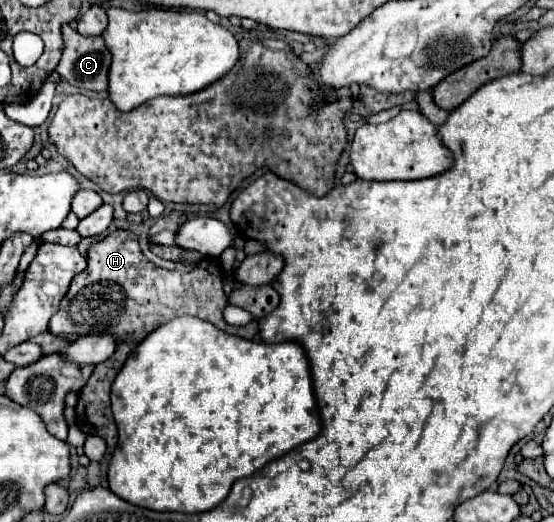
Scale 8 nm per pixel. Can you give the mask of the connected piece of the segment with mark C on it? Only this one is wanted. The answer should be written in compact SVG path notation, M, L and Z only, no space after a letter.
M69 24L63 26L63 56L55 72L71 86L87 90L107 90L111 52L103 42L103 36L85 38Z

